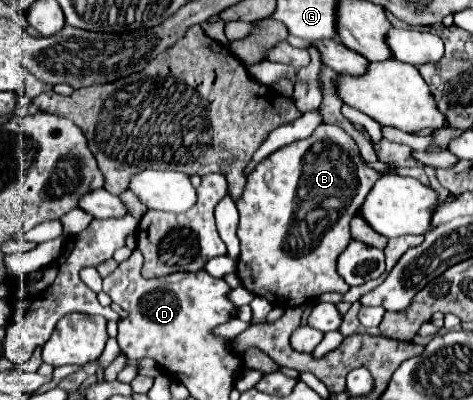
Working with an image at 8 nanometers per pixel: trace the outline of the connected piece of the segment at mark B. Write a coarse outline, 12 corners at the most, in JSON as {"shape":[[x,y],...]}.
{"shape":[[321,124],[237,200],[237,275],[273,306],[345,294],[337,256],[381,178]]}

